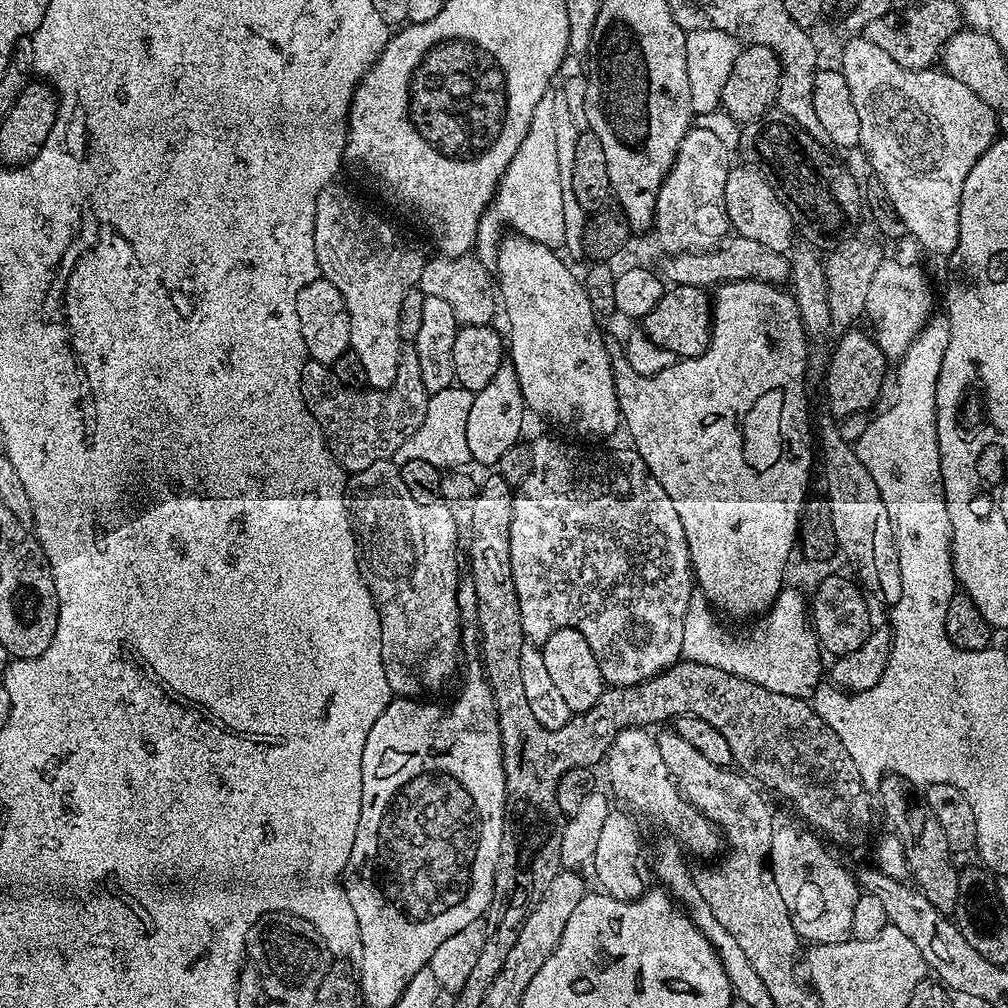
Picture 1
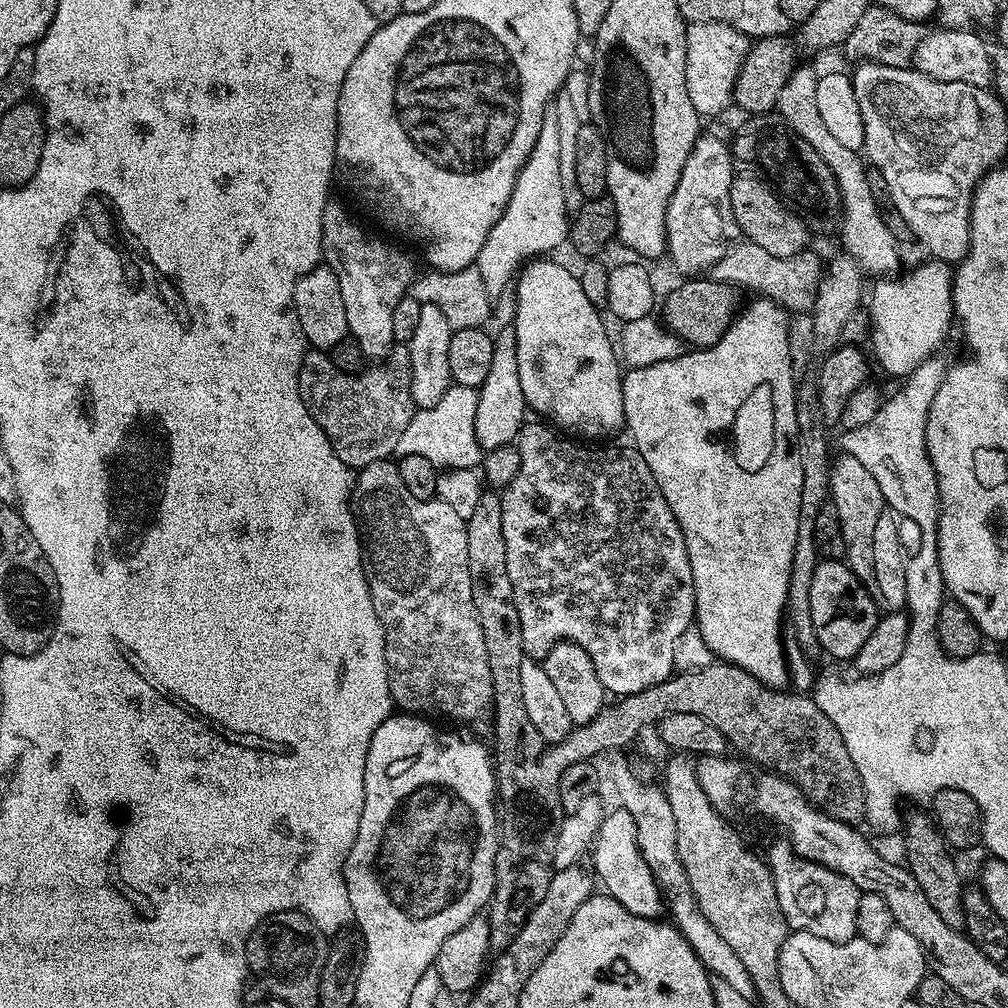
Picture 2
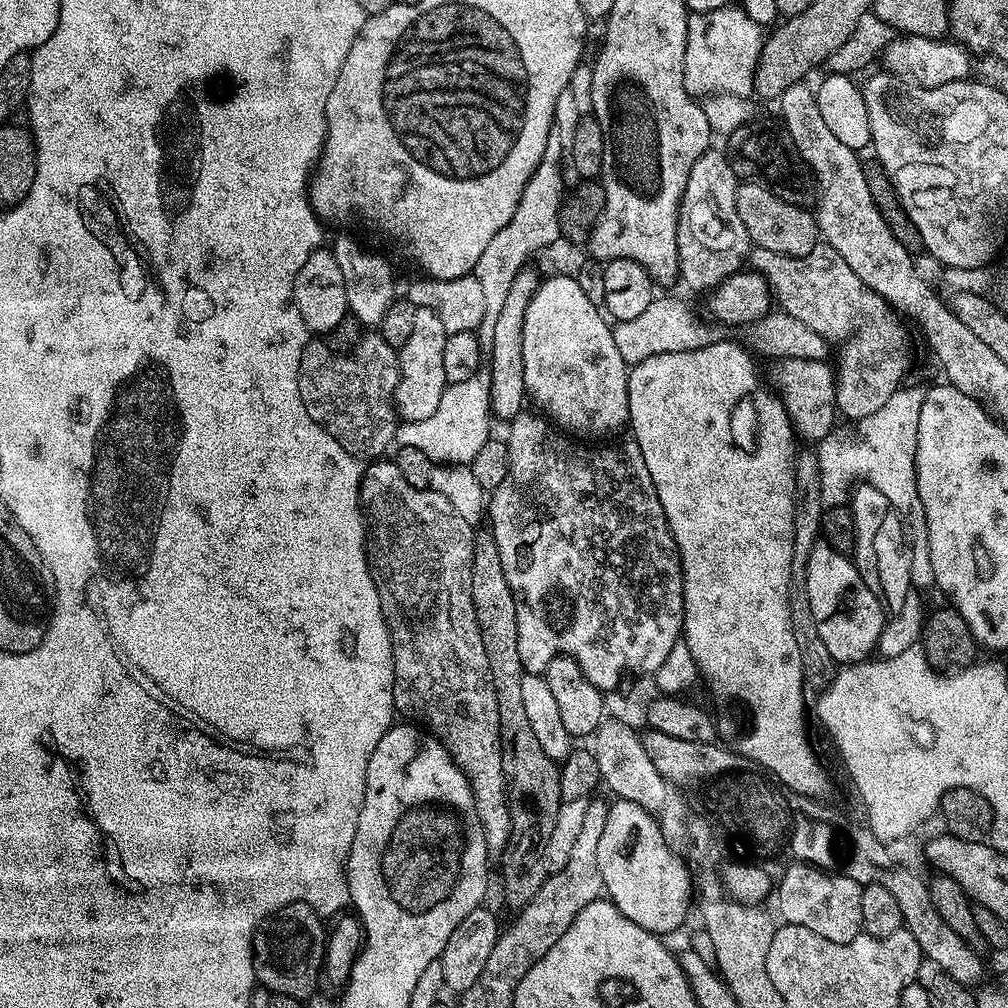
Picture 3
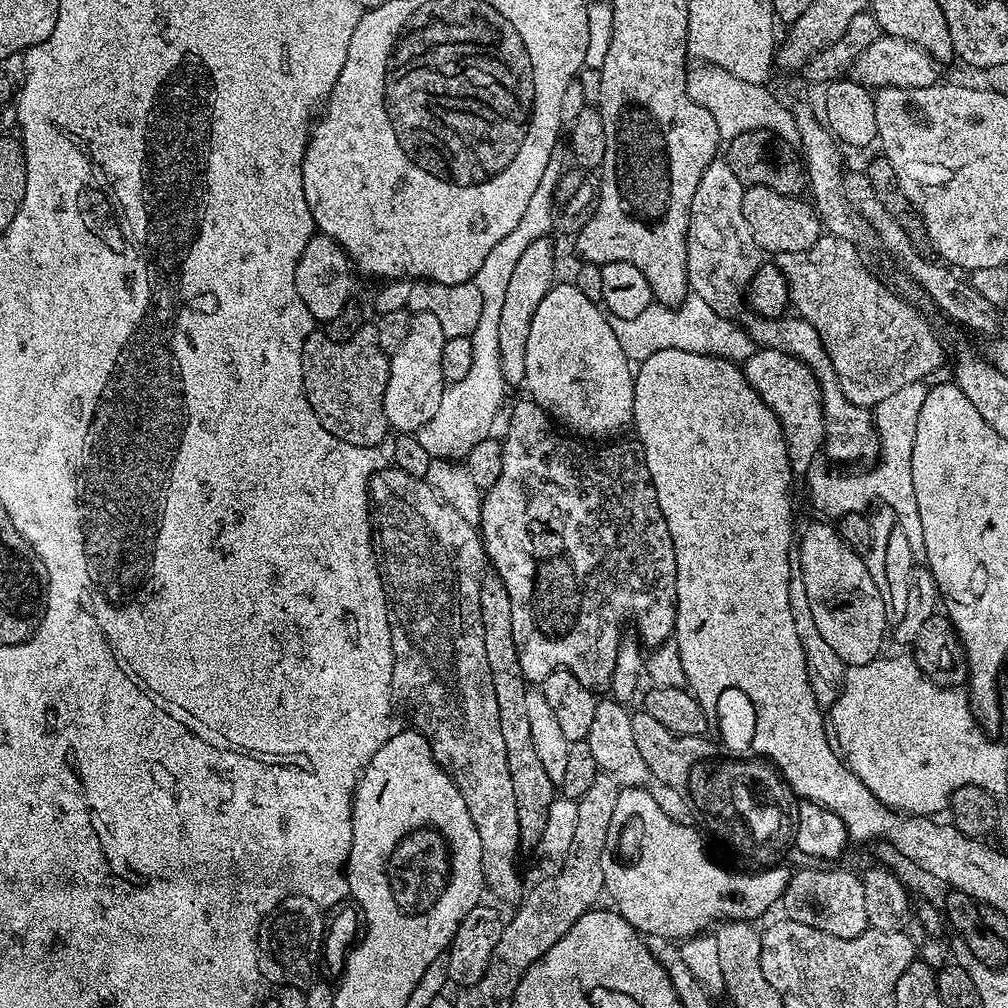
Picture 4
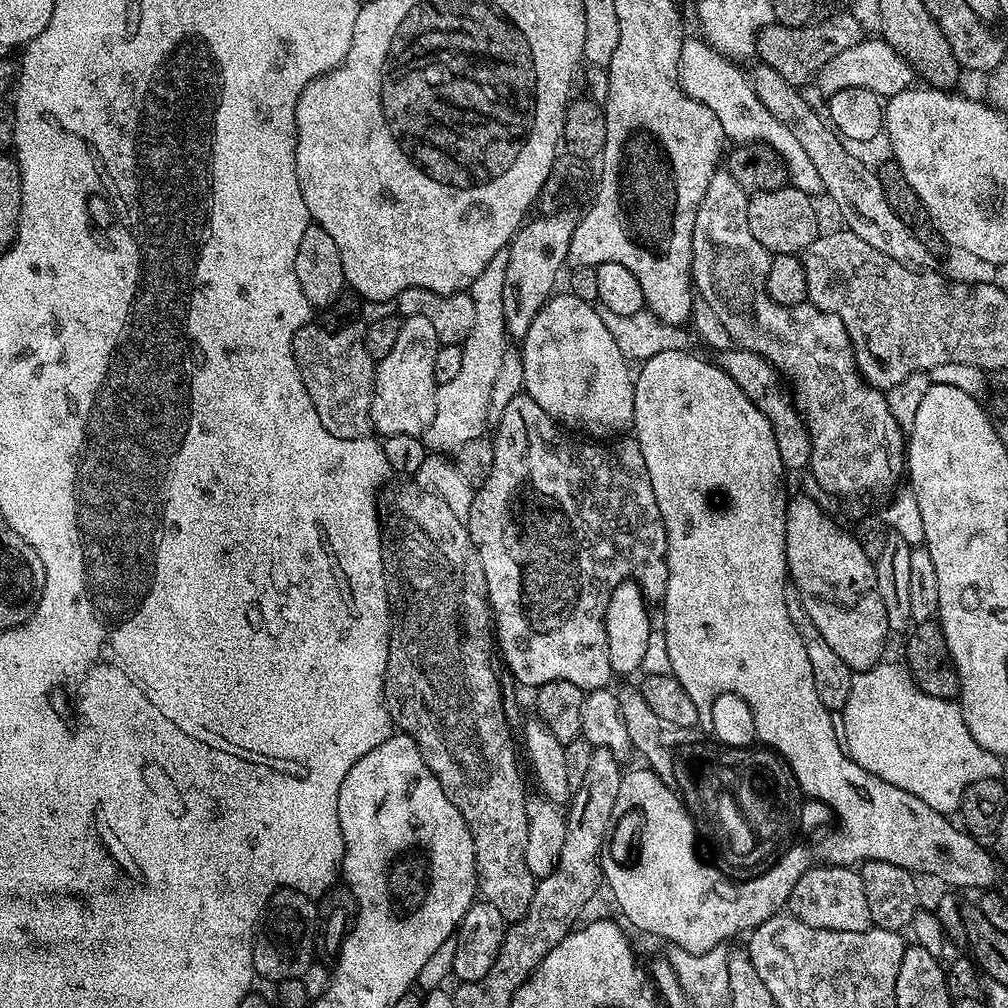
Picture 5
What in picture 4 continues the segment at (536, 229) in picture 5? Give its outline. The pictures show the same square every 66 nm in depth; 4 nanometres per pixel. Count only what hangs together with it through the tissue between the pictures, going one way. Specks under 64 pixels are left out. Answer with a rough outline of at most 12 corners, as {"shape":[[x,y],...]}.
{"shape":[[551,239],[526,246],[498,325],[505,385],[523,385],[538,302],[552,289]]}

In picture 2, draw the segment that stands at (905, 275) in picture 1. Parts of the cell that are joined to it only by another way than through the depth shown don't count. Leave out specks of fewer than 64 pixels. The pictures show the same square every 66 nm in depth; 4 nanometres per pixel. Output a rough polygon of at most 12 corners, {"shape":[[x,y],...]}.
{"shape":[[930,258],[875,281],[872,350],[906,378],[955,319],[954,270]]}

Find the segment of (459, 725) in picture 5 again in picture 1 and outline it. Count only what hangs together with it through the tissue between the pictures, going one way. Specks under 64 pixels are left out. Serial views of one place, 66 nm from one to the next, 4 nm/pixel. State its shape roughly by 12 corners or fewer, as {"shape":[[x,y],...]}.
{"shape":[[379,460],[346,480],[396,698],[460,664],[449,505]]}

